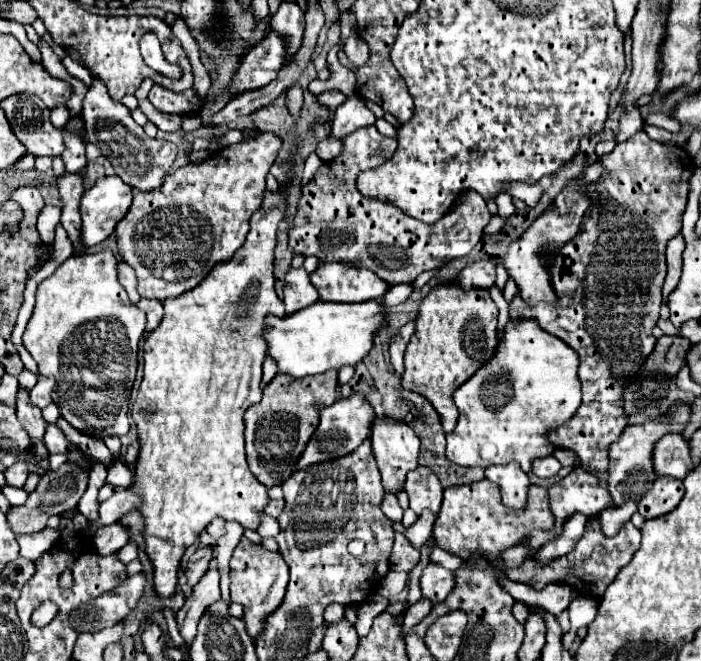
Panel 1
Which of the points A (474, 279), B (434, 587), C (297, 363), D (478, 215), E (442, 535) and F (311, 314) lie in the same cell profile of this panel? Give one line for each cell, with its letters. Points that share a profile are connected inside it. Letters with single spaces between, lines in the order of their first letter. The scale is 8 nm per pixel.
A
B
C F
D
E

